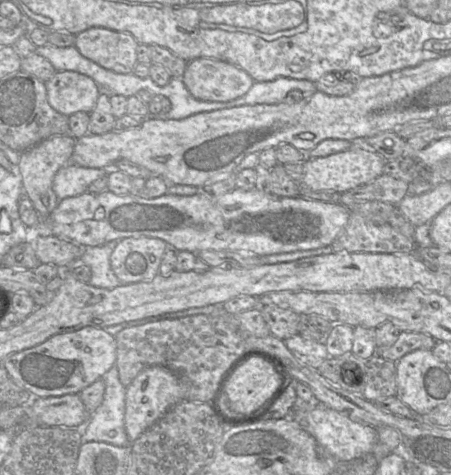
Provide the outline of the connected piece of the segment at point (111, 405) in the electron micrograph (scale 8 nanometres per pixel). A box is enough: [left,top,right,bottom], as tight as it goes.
[81,365,130,446]

